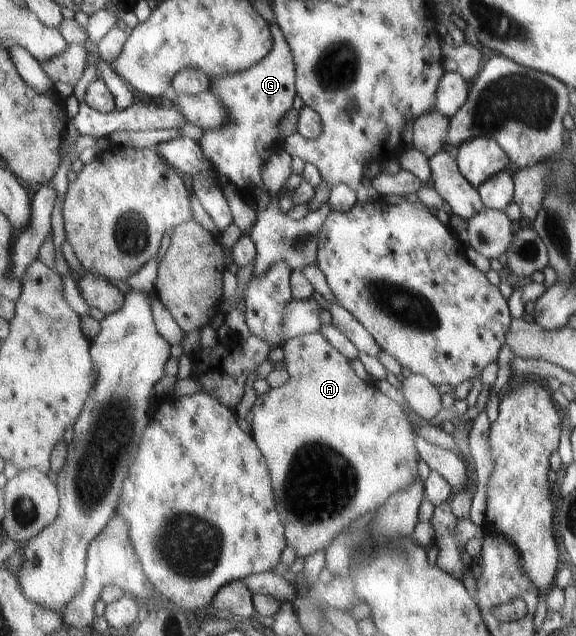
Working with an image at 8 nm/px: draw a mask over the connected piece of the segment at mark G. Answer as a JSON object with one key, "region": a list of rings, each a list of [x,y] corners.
{"region":[[[271,24],[271,32],[274,36],[274,50],[266,59],[247,71],[211,80],[212,93],[227,105],[227,113],[231,117],[221,129],[205,130],[198,141],[211,163],[211,175],[192,177],[192,190],[195,197],[199,197],[203,209],[223,232],[234,225],[234,219],[220,179],[225,177],[229,183],[237,185],[248,198],[254,187],[265,189],[261,169],[265,161],[280,148],[283,138],[279,123],[287,111],[293,109],[293,99],[298,96],[294,52],[278,24]]]}

